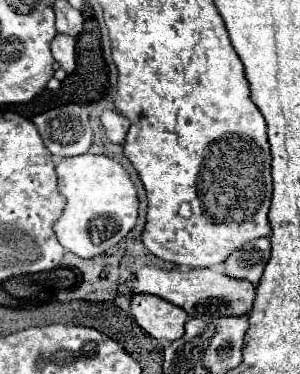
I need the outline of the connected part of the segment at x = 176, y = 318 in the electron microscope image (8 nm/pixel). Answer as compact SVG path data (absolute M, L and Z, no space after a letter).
M154 295L132 297L130 303L134 321L154 339L180 339L184 335L184 323L188 319L186 311L170 301Z

